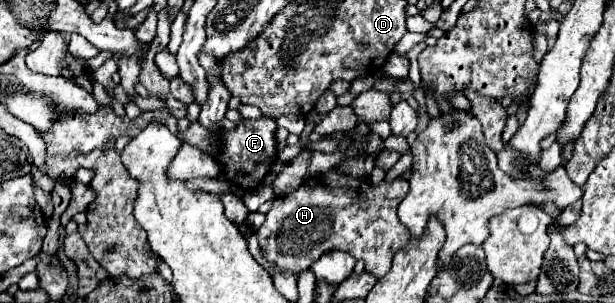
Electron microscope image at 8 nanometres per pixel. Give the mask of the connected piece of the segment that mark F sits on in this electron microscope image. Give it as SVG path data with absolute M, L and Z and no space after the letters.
M260 116L258 120L240 120L234 130L220 130L216 136L208 128L200 126L200 122L192 122L184 132L178 132L178 138L206 154L212 154L220 162L224 178L248 192L258 188L276 160L276 122L268 116Z

